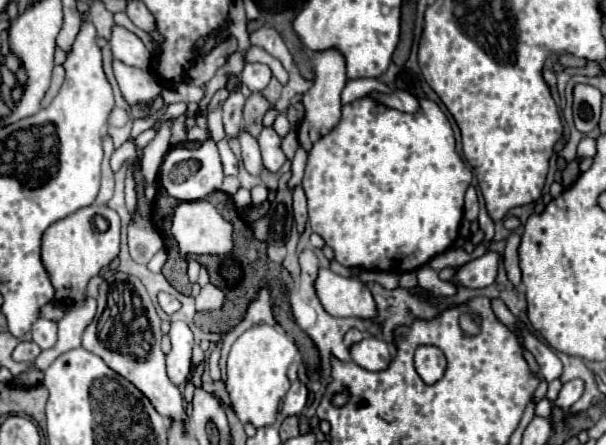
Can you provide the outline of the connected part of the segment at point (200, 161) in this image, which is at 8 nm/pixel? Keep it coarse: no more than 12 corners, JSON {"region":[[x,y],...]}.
{"region":[[217,146],[171,148],[159,180],[177,200],[199,200],[223,182]]}

